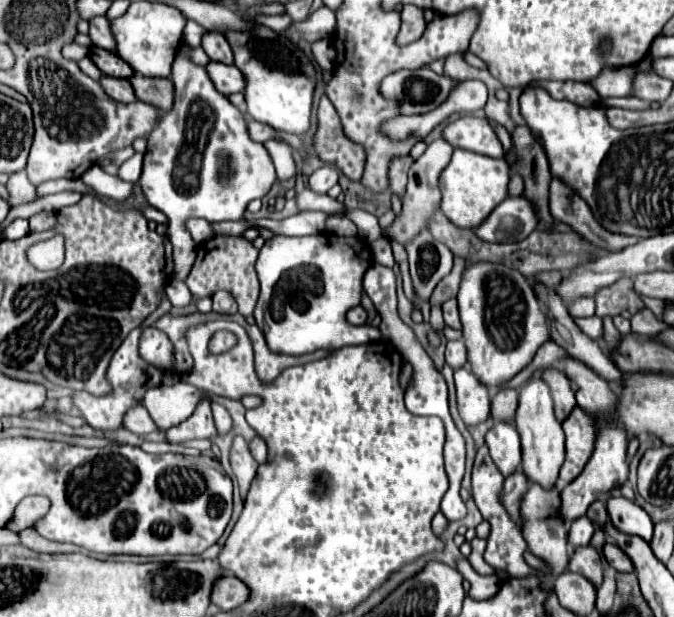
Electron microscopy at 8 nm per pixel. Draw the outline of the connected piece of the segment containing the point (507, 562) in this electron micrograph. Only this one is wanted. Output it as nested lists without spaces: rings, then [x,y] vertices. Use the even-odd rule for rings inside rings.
[[[487,445],[479,447],[477,449],[477,457],[475,457],[475,465],[473,465],[473,499],[483,515],[483,519],[487,519],[491,523],[491,535],[487,539],[487,549],[485,549],[485,561],[499,569],[503,567],[511,577],[527,577],[527,575],[533,575],[539,571],[531,569],[525,559],[523,559],[523,553],[527,549],[527,541],[523,539],[521,535],[521,527],[515,523],[515,519],[509,515],[509,511],[505,509],[503,501],[501,501],[501,493],[503,493],[503,475],[501,471],[497,469],[497,465],[493,463],[489,451],[487,451]]]

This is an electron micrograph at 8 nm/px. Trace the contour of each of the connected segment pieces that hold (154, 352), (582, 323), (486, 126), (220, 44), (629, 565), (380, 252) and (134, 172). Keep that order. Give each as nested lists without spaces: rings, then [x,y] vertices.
[[[143,329],[139,351],[141,357],[151,365],[159,365],[161,369],[169,369],[173,365],[173,345],[159,329]]]
[[[597,315],[587,317],[587,319],[575,319],[575,323],[577,323],[577,327],[583,329],[583,333],[587,337],[591,337],[595,341],[599,341],[603,337],[603,323],[601,323],[601,319]]]
[[[465,115],[453,123],[449,123],[443,131],[443,137],[453,145],[461,147],[473,153],[481,153],[487,157],[501,157],[501,141],[489,123],[487,117],[475,117],[475,115]]]
[[[215,31],[207,33],[203,37],[203,49],[211,57],[211,61],[233,65],[233,51],[221,33],[215,33]]]
[[[607,543],[607,545],[603,547],[603,553],[605,553],[607,563],[609,563],[613,569],[617,569],[617,571],[621,571],[621,573],[631,573],[631,571],[633,571],[633,561],[629,561],[629,557],[625,557],[625,553],[621,553],[621,549],[617,549],[617,545]]]
[[[377,239],[371,243],[371,249],[373,249],[373,259],[385,267],[393,267],[395,259],[393,259],[393,253],[391,253],[391,245],[385,243],[385,239]]]
[[[135,153],[131,159],[127,159],[127,161],[119,167],[117,177],[123,179],[123,181],[135,183],[135,181],[139,181],[141,169],[143,169],[143,153]]]

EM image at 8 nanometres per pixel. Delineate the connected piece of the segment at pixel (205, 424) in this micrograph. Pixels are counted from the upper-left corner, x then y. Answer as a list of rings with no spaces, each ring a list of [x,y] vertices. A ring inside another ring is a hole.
[[[201,401],[195,413],[185,419],[181,425],[175,425],[165,431],[169,443],[183,443],[191,439],[213,439],[217,437],[217,427],[211,415],[209,401]]]

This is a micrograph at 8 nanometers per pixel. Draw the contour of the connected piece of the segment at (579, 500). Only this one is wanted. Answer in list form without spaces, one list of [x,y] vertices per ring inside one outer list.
[[[573,357],[561,361],[561,367],[567,373],[567,377],[571,381],[575,381],[579,387],[577,389],[577,405],[581,409],[585,409],[595,419],[595,427],[597,427],[595,449],[593,449],[591,459],[587,461],[581,475],[561,491],[561,501],[563,501],[561,503],[561,515],[565,521],[573,521],[573,519],[585,515],[587,507],[593,501],[609,501],[627,483],[627,477],[629,477],[627,433],[625,433],[623,425],[619,425],[619,421],[617,421],[619,395],[611,389],[611,385],[605,379],[597,377],[589,367],[585,367],[581,361],[577,361]]]

